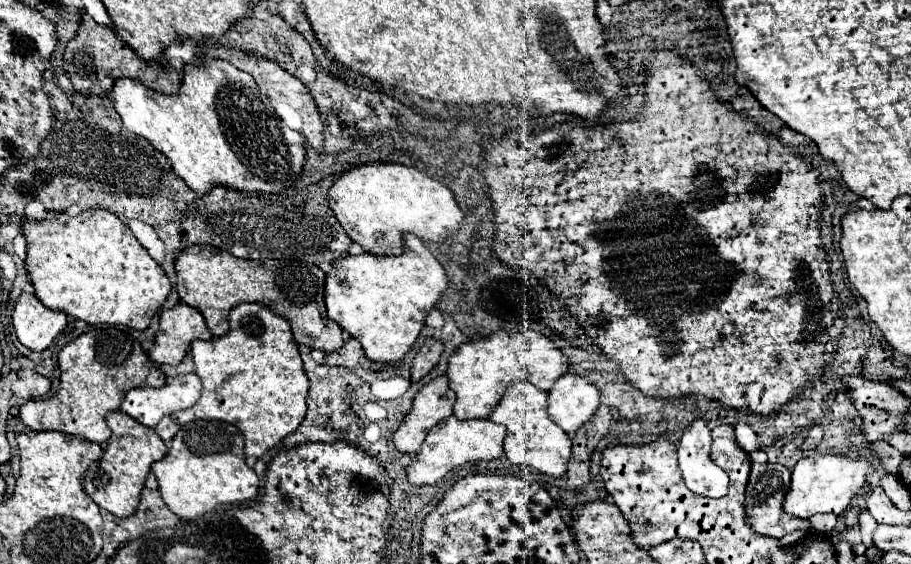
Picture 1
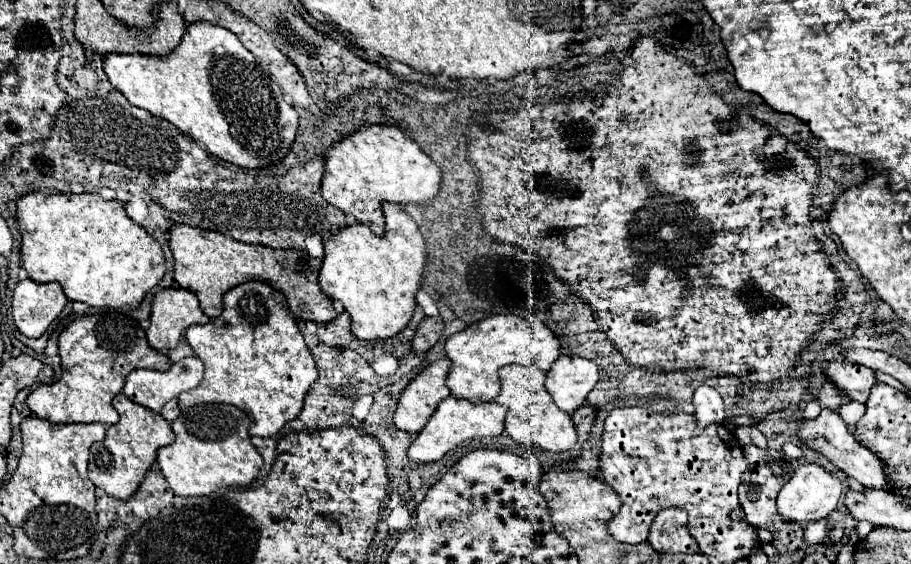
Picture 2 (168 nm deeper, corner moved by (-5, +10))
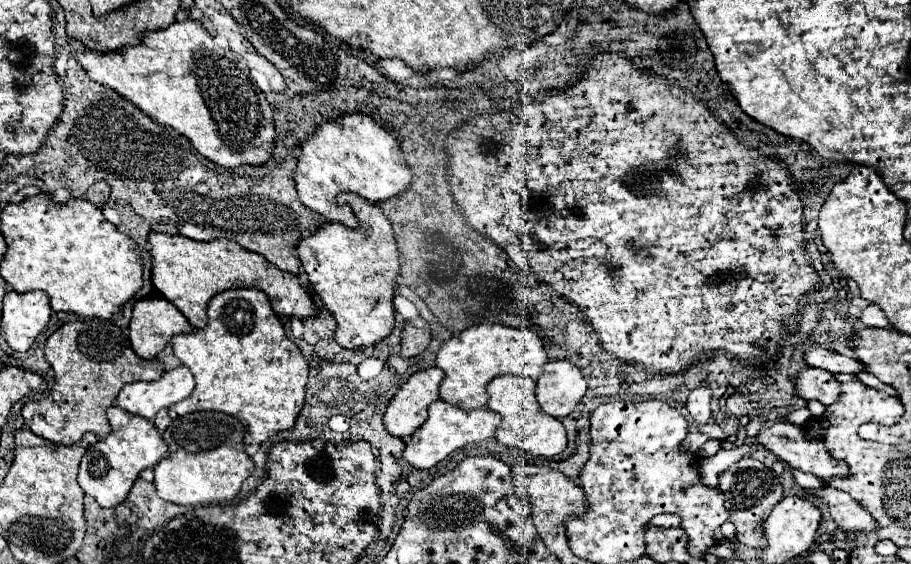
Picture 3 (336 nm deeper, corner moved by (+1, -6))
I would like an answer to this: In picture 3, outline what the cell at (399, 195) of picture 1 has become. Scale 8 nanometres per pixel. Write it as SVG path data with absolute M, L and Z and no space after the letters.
M361 113L341 114L337 120L323 122L309 138L301 140L301 156L293 174L299 200L309 210L351 228L357 226L357 218L349 206L335 204L339 192L355 192L369 202L381 202L405 192L411 178L399 142L371 116Z

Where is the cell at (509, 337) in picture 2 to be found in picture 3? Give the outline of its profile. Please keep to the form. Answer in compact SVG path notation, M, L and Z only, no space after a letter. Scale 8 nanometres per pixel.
M503 324L469 326L457 336L449 338L437 352L435 364L445 372L439 396L463 410L477 410L487 404L485 386L501 374L521 374L537 380L543 372L547 354L541 338L533 330L511 328Z

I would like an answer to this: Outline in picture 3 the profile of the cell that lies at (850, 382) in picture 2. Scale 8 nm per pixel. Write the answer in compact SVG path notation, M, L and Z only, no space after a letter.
M801 368L795 378L795 390L801 398L819 400L825 406L839 398L839 382L823 368Z

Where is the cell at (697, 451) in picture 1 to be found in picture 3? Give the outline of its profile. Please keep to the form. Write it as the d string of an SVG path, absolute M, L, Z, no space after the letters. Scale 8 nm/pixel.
M707 384L697 386L697 388L689 394L685 406L687 406L687 410L689 410L689 414L693 416L695 422L703 424L703 422L709 420L709 416L711 416L709 402L711 402L711 390L709 390Z

